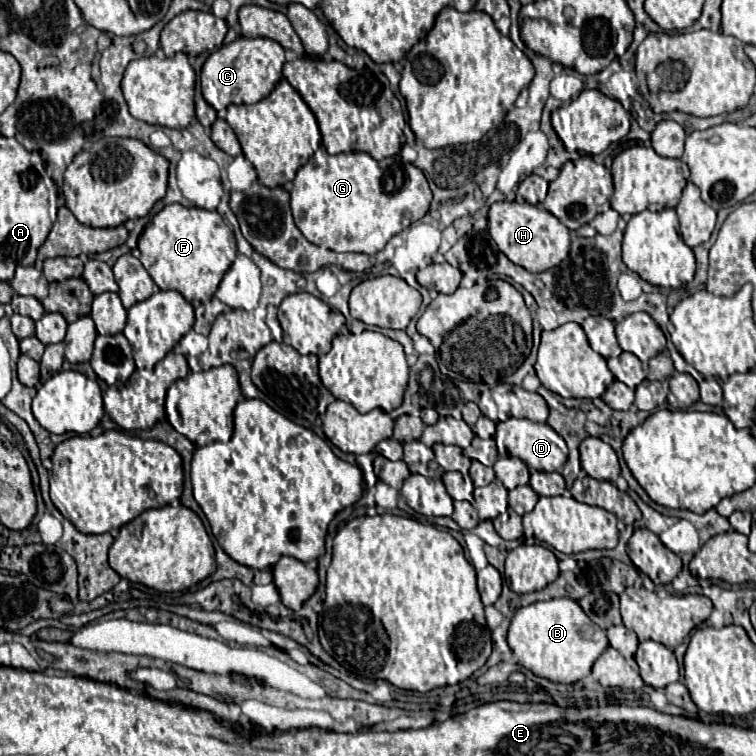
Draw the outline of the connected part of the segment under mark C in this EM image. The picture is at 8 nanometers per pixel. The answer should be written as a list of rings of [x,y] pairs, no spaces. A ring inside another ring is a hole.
[[[238,37],[236,41],[222,45],[206,59],[200,75],[202,95],[220,115],[224,115],[230,103],[258,103],[266,95],[270,95],[270,91],[282,79],[284,61],[284,47],[278,41],[266,37]]]

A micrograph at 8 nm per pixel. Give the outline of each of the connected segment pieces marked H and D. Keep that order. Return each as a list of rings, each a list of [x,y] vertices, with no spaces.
[[[500,201],[490,205],[488,227],[498,249],[512,263],[532,273],[542,273],[556,267],[558,263],[562,263],[562,259],[566,259],[570,251],[570,231],[554,215],[550,215],[550,211],[538,209],[530,203]]]
[[[508,419],[496,424],[495,441],[498,459],[518,457],[530,469],[536,471],[560,471],[568,459],[568,447],[564,439],[546,423],[534,423],[528,419]]]

